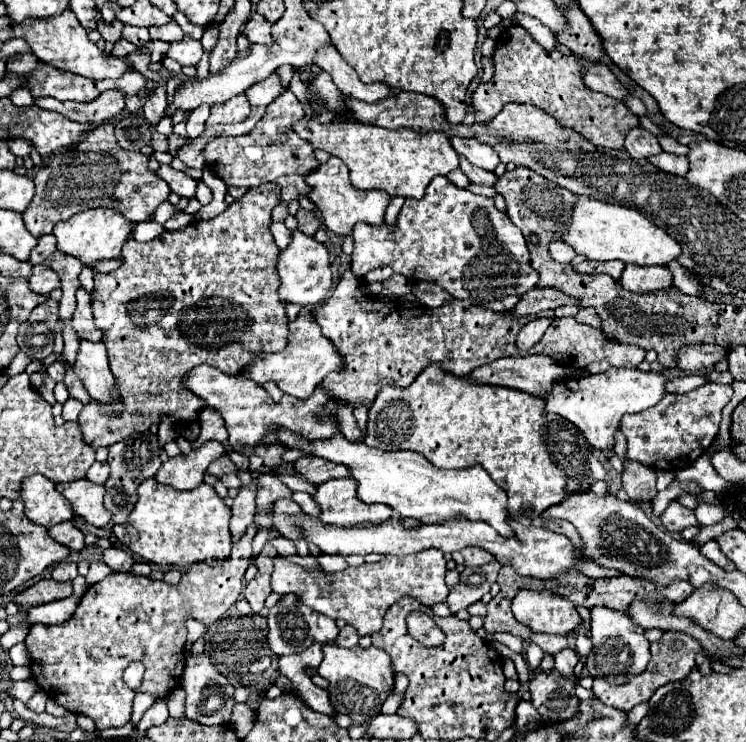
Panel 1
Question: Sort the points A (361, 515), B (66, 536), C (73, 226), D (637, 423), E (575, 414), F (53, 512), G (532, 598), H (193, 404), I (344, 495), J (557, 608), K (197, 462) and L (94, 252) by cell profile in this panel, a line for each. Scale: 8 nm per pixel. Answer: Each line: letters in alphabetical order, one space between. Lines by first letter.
A I
B
C L
D
E
F
G J
H
K

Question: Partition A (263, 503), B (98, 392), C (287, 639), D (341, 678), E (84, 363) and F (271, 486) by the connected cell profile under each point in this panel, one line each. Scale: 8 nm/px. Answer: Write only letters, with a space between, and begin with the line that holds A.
A F
B E
C
D

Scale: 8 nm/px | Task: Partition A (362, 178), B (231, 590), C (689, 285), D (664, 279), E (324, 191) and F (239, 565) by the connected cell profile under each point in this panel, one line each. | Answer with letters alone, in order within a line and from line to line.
A
B F
C
D
E

